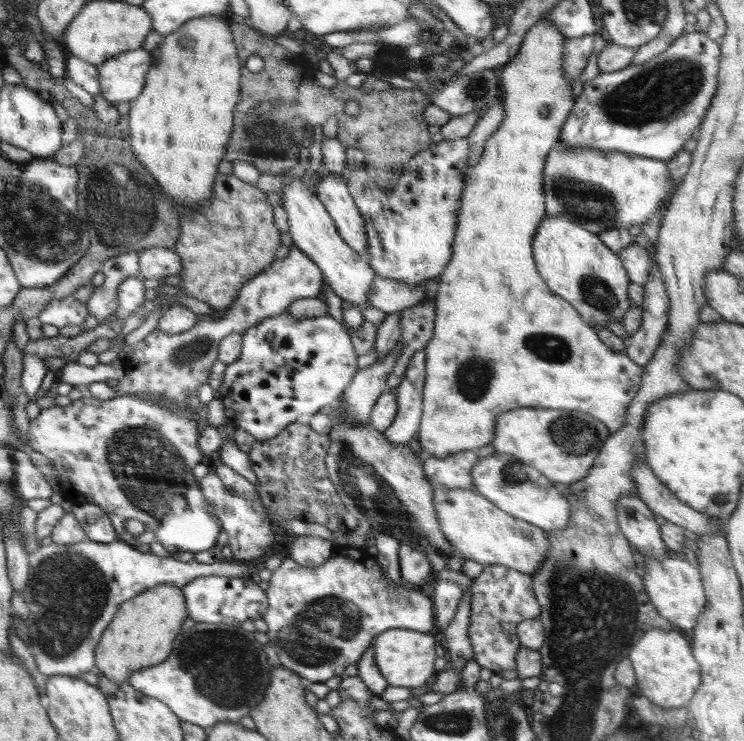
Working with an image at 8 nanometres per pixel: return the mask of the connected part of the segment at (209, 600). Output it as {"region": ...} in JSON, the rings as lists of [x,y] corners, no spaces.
{"region":[[[198,577],[183,586],[183,594],[185,595],[188,617],[196,623],[240,625],[245,620],[254,621],[257,618],[262,618],[268,609],[265,590],[260,588],[251,578]]]}

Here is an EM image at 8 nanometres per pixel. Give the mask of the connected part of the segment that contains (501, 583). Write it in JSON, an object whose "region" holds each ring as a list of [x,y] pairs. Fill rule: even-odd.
{"region":[[[485,565],[483,571],[474,578],[471,589],[471,622],[468,628],[470,645],[473,646],[474,658],[480,666],[492,670],[495,674],[503,670],[516,668],[516,655],[521,644],[516,634],[518,623],[526,619],[540,618],[541,609],[536,601],[533,577],[502,565]]]}

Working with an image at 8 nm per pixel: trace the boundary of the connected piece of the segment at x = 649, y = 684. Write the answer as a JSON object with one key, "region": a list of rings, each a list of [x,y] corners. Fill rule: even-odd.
{"region":[[[654,627],[646,631],[627,654],[635,670],[635,693],[666,708],[687,706],[702,683],[700,666],[692,654],[690,643],[681,630]]]}

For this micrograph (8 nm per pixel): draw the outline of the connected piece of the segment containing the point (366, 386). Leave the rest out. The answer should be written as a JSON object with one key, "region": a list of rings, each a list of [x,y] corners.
{"region":[[[396,343],[396,347],[384,357],[377,357],[369,367],[358,369],[352,381],[342,394],[342,407],[346,423],[370,423],[372,409],[378,397],[385,392],[393,392],[387,384],[387,378],[402,352],[404,343]]]}

